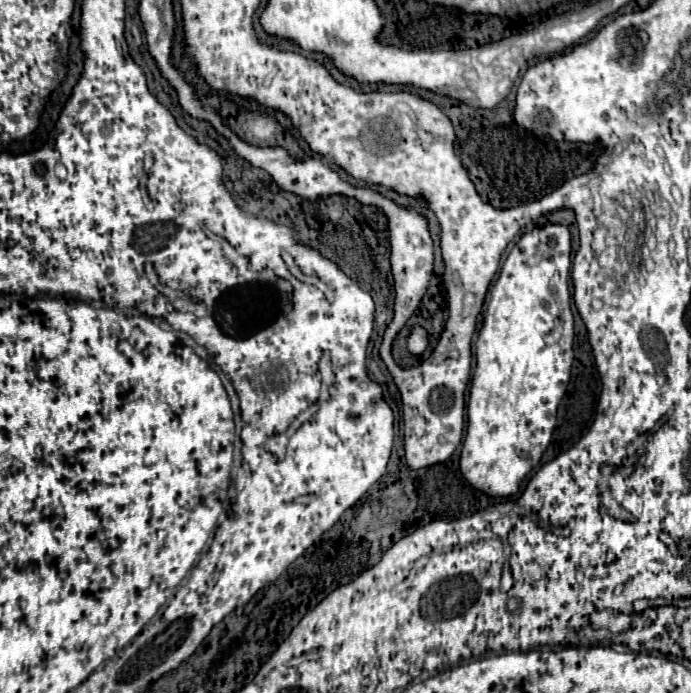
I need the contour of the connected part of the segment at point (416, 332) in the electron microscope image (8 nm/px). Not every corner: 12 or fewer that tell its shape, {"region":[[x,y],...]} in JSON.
{"region":[[416,324],[406,338],[410,356],[420,356],[428,346],[428,332]]}

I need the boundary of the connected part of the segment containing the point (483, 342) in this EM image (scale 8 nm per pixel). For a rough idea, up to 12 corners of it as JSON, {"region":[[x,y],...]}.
{"region":[[526,232],[476,342],[462,476],[512,496],[574,362],[570,232]]}

